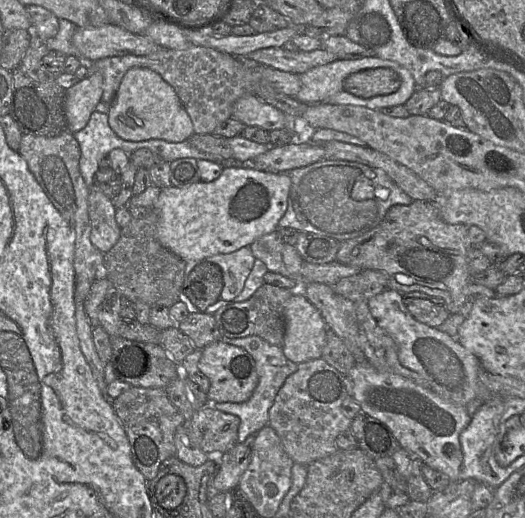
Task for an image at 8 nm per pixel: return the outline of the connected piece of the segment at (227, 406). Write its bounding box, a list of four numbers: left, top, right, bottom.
[211,335,298,443]

